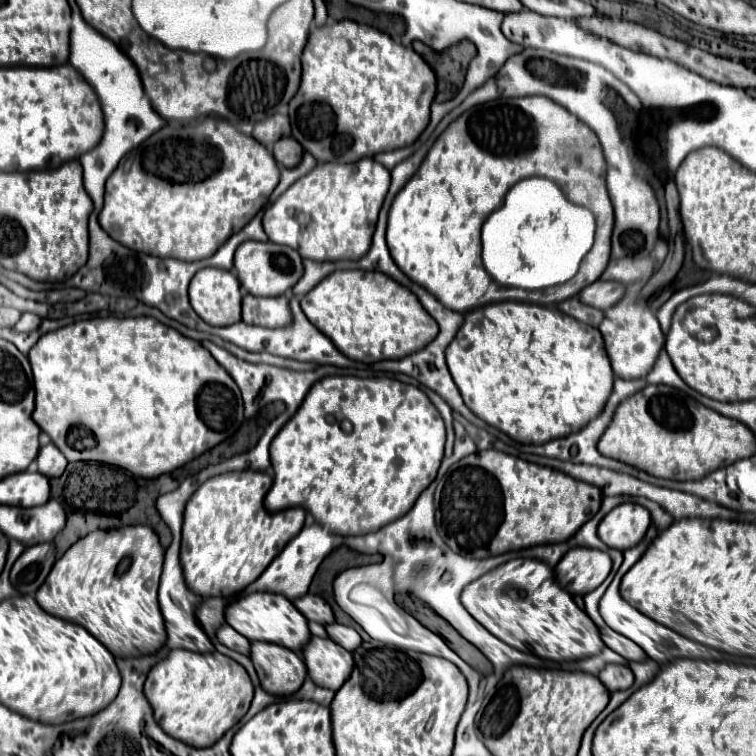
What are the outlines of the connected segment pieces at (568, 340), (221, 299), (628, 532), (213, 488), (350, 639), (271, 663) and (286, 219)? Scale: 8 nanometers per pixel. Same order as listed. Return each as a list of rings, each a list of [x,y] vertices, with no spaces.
[[[526,302],[488,304],[468,312],[464,318],[464,324],[446,348],[446,362],[464,404],[486,424],[502,430],[516,442],[544,444],[580,430],[580,426],[600,414],[612,392],[614,372],[598,328],[584,328],[556,308]]]
[[[202,268],[190,282],[190,304],[194,312],[212,326],[230,326],[242,320],[242,294],[234,272]]]
[[[626,502],[616,506],[602,518],[598,526],[598,536],[600,540],[604,540],[606,546],[624,552],[644,538],[648,526],[650,512],[640,504]]]
[[[256,470],[226,472],[212,476],[192,494],[184,510],[180,562],[184,568],[186,584],[190,590],[194,590],[194,594],[202,598],[208,596],[228,598],[242,592],[268,568],[268,564],[282,552],[282,548],[302,530],[306,518],[306,512],[302,508],[286,508],[282,512],[268,512],[264,508],[264,496],[270,484],[272,482],[266,472],[256,472]]]
[[[338,622],[328,624],[328,626],[326,626],[326,632],[328,632],[328,636],[330,636],[332,640],[336,640],[340,646],[344,646],[344,648],[350,650],[350,652],[354,652],[354,650],[362,644],[360,634],[358,634],[354,628],[344,626],[344,624],[338,624]]]
[[[252,642],[250,658],[262,688],[274,696],[294,694],[306,678],[306,664],[280,644]]]
[[[362,158],[354,164],[318,164],[266,208],[262,218],[264,232],[270,242],[290,246],[298,250],[302,258],[358,260],[372,244],[388,186],[390,172],[374,158]]]

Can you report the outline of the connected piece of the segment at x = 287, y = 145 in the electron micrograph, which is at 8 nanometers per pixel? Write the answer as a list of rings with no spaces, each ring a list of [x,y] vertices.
[[[280,138],[276,144],[274,144],[274,158],[280,166],[286,166],[286,168],[294,168],[300,160],[302,160],[302,146],[294,140],[294,138]]]

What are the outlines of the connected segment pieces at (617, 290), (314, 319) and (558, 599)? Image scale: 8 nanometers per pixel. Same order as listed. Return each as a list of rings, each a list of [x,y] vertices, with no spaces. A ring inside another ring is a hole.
[[[596,280],[594,284],[586,286],[578,298],[580,302],[594,306],[598,310],[606,310],[610,306],[614,306],[616,302],[620,302],[620,298],[624,296],[626,286],[620,282],[604,282],[604,280]]]
[[[336,270],[330,276],[326,276],[318,286],[314,286],[304,298],[302,298],[302,310],[308,316],[308,320],[326,334],[334,346],[348,358],[358,362],[378,362],[388,358],[404,358],[412,352],[422,350],[432,338],[438,334],[436,322],[430,318],[430,314],[420,306],[420,300],[402,284],[392,280],[390,276],[382,272],[366,272],[366,270]]]
[[[514,558],[506,564],[500,564],[498,568],[486,572],[478,580],[470,582],[462,592],[462,604],[470,612],[472,618],[476,618],[488,632],[492,632],[496,638],[506,642],[508,646],[520,650],[520,652],[532,652],[540,658],[548,660],[582,660],[588,656],[598,654],[604,648],[604,642],[598,634],[596,624],[590,620],[586,612],[582,612],[572,596],[562,590],[556,580],[554,572],[546,562],[532,560],[532,558]]]

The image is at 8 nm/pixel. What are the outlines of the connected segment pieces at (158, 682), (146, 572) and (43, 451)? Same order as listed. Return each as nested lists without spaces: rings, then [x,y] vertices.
[[[178,648],[150,670],[144,696],[154,710],[156,722],[168,736],[188,746],[208,748],[248,712],[254,686],[244,666],[236,660],[220,652],[200,654]]]
[[[150,526],[96,530],[80,538],[56,562],[46,582],[36,592],[38,604],[52,616],[84,626],[114,656],[130,658],[154,654],[166,642],[160,614],[158,582],[164,548]]]
[[[52,442],[46,444],[44,448],[40,448],[36,462],[38,462],[38,472],[44,474],[44,476],[48,476],[48,478],[60,476],[64,472],[66,464],[68,464],[68,460],[64,458],[64,454]]]

